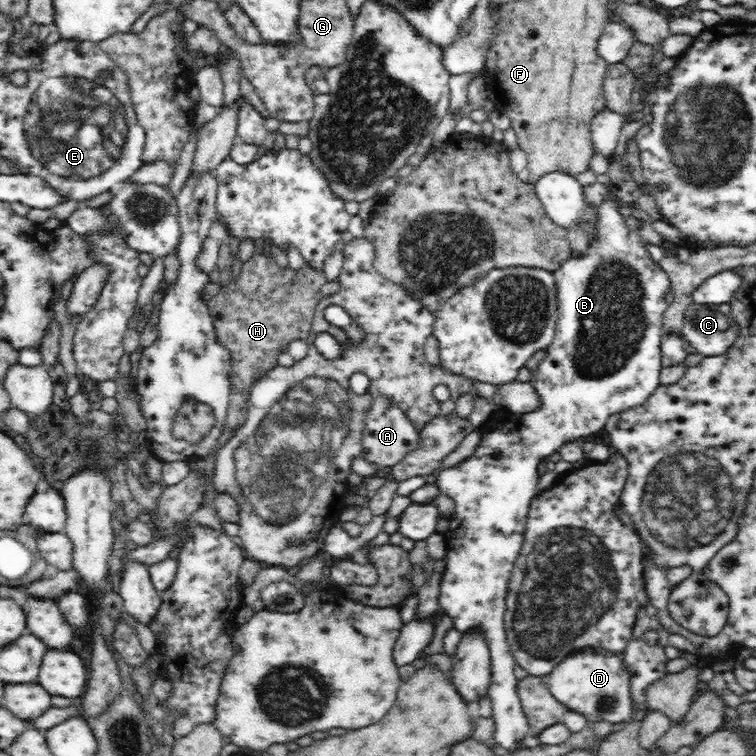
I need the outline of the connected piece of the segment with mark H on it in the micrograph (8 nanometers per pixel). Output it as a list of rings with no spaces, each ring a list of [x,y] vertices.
[[[274,259],[272,274],[274,274],[274,280],[266,282],[266,284],[232,284],[230,298],[228,298],[228,312],[230,312],[230,316],[222,316],[220,312],[216,312],[214,316],[211,316],[217,341],[231,353],[231,391],[224,431],[236,431],[246,422],[249,390],[259,378],[262,378],[269,370],[279,365],[277,356],[287,351],[287,346],[292,340],[308,338],[309,331],[312,330],[315,307],[323,299],[320,288],[329,281],[322,270],[317,272],[307,262],[306,266],[300,268],[300,270],[293,270],[288,266],[286,268],[278,267]]]

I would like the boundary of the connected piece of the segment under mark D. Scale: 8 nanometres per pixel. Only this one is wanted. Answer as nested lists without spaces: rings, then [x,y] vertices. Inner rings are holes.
[[[584,648],[572,656],[566,656],[566,660],[561,660],[550,674],[543,677],[527,675],[519,680],[518,696],[529,728],[536,732],[562,723],[567,709],[583,714],[592,724],[604,720],[611,723],[627,722],[635,716],[630,678],[627,664],[620,660],[618,653]]]

